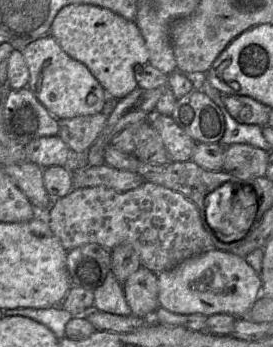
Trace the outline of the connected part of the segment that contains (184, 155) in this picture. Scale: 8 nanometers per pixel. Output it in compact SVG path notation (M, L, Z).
M154 112L149 115L149 118L149 123L160 135L171 162L184 162L192 159L197 142L171 116Z

